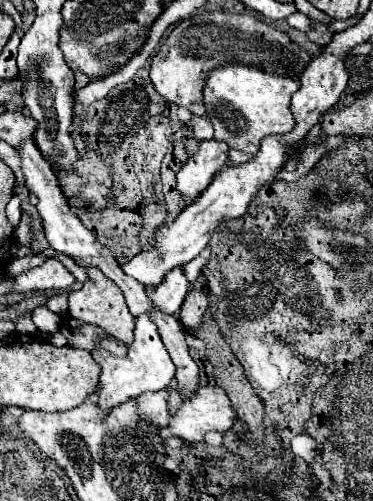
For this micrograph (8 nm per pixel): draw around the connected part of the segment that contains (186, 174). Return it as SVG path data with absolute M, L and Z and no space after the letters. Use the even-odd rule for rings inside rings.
M218 140L200 142L198 152L188 158L188 162L178 172L176 190L186 200L186 206L196 200L204 188L212 182L212 178L220 172L224 162L228 160L228 146Z

